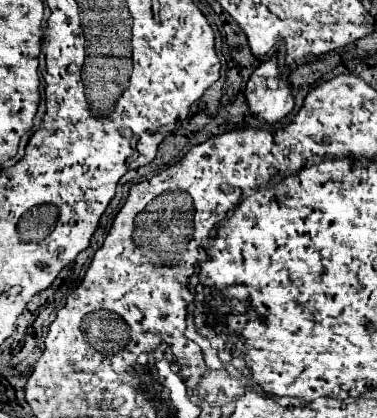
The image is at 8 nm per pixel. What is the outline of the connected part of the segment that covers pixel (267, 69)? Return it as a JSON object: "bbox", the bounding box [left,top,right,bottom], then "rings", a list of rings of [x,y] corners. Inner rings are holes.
{"bbox":[246,56,294,122],"rings":[[[272,56],[268,62],[262,62],[250,76],[248,84],[246,84],[246,100],[248,100],[248,106],[252,110],[252,114],[256,118],[260,118],[265,122],[276,122],[288,115],[292,108],[294,108],[294,94],[292,94],[292,84],[288,82],[288,78],[284,78],[278,70],[278,60],[276,56]],[[270,78],[278,78],[278,88],[270,88],[268,86],[268,80]]]}

